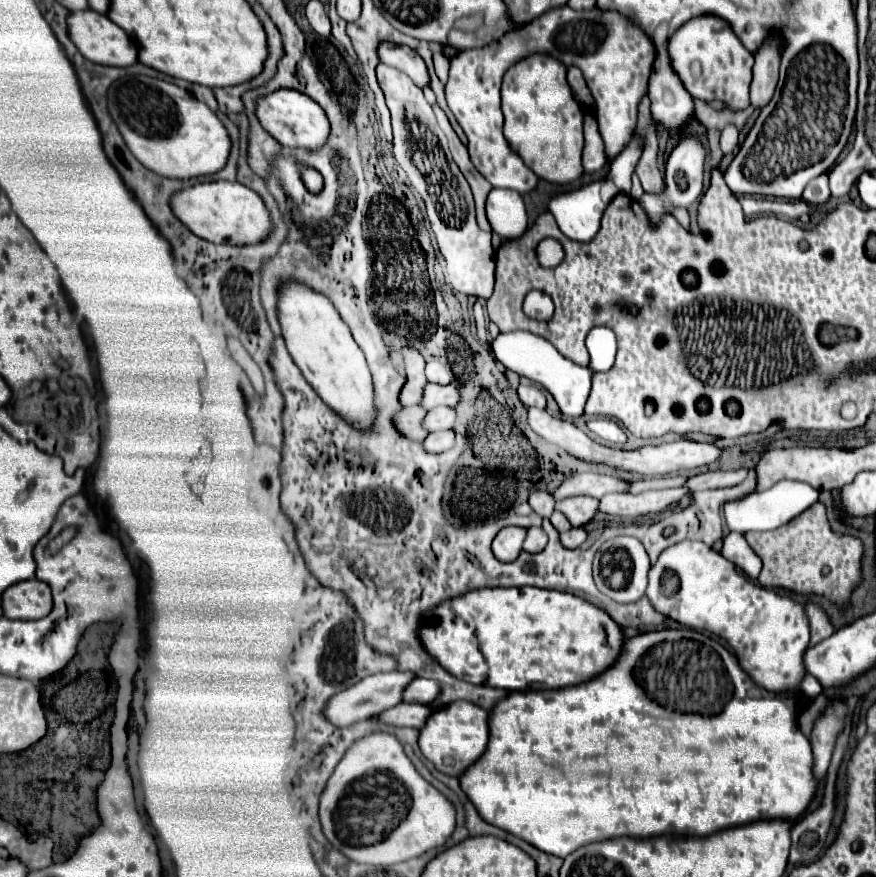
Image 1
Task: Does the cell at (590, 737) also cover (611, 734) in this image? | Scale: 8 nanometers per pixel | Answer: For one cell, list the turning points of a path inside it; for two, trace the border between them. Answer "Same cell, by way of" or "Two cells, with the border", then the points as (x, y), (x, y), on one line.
Same cell, by way of (600, 731)

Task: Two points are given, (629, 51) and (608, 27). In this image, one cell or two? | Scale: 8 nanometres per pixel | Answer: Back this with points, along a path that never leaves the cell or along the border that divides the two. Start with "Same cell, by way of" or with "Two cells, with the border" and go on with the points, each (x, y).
Same cell, by way of (627, 48)

